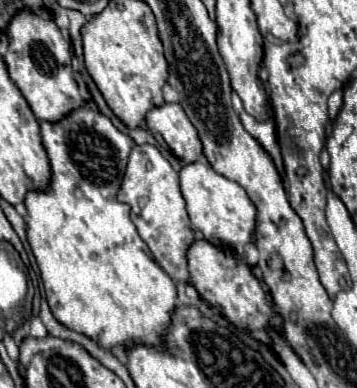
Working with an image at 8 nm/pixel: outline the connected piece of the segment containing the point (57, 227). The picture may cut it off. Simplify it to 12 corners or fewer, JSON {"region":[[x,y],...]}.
{"region":[[40,121],[24,197],[48,305],[106,349],[162,345],[174,281],[116,199],[134,141]]}

